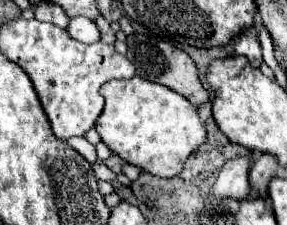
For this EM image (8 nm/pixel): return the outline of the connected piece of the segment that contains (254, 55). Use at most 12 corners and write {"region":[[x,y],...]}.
{"region":[[256,28],[242,30],[236,54],[246,56],[252,66],[262,64],[262,48]]}

